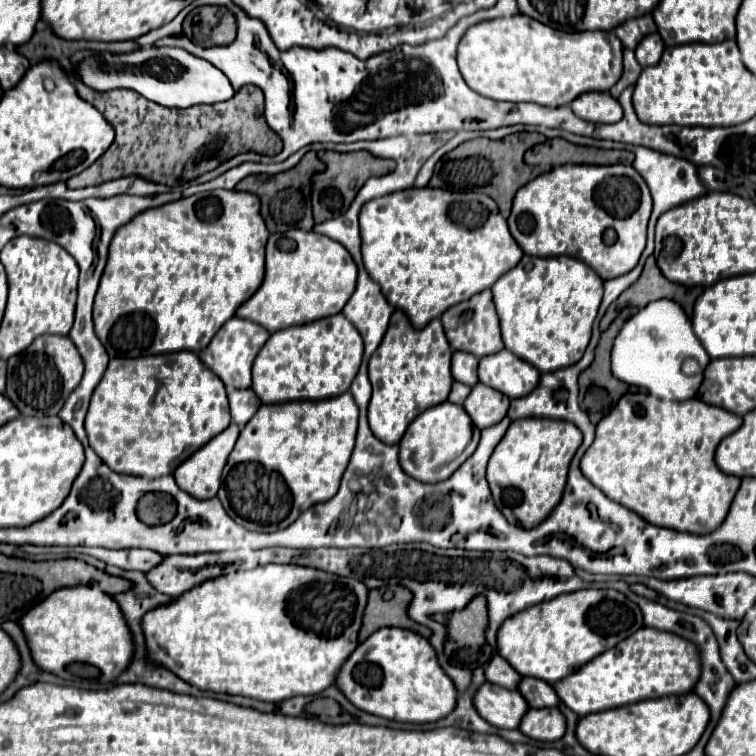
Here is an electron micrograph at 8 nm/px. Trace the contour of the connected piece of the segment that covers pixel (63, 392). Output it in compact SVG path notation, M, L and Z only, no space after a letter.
M41 335L23 353L7 359L5 395L25 417L51 417L61 411L71 391L81 383L83 371L83 359L67 335Z

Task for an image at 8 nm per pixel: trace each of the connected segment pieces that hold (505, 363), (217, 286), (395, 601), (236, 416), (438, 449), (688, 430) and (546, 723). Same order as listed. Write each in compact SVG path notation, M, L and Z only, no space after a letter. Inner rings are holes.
M503 349L479 361L479 381L505 393L509 399L517 399L537 387L539 371L531 363Z
M215 189L209 193L197 193L185 199L177 199L171 203L165 203L161 207L147 209L135 219L115 233L111 245L109 245L109 259L105 265L105 271L101 275L101 283L95 295L95 305L93 305L93 323L95 323L95 333L107 353L111 357L143 357L143 355L161 355L161 353L175 353L175 351L193 351L199 353L209 345L213 335L221 329L221 325L235 315L235 309L247 301L261 285L263 273L265 273L265 243L267 243L267 227L261 219L259 213L259 199L253 193L245 191L227 191L227 189Z
M389 585L389 587L371 591L369 601L367 601L367 613L363 615L363 627L359 633L359 641L367 639L369 635L373 635L375 631L379 631L383 627L411 629L423 637L429 637L431 629L415 623L407 615L409 601L411 601L409 589L405 589L403 585ZM387 593L393 595L393 599L383 599L383 595L387 595Z
M235 389L235 391L229 393L231 417L241 430L247 424L247 421L255 415L259 405L261 405L261 401L253 393L253 389Z
M439 403L423 411L405 431L401 443L399 443L399 461L403 471L425 483L439 483L451 477L463 461L467 461L473 451L477 449L481 431L473 427L473 421L469 419L463 405L455 403Z
M623 395L617 407L597 423L595 441L581 459L583 475L599 487L611 501L635 511L653 525L687 533L711 533L725 519L741 479L723 473L715 461L715 449L723 437L741 427L743 417L721 407L711 407L701 399L659 403L649 395Z
M559 707L551 709L529 709L519 729L537 741L557 741L567 731L567 721Z

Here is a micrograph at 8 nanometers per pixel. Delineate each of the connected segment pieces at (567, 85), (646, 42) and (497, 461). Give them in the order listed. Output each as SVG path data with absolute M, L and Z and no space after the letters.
M513 15L469 27L457 47L457 65L465 83L483 97L559 107L587 91L609 91L623 71L621 47L613 31L563 33L527 15Z
M651 33L651 35L641 39L639 47L635 49L635 57L637 57L641 67L649 67L649 65L655 65L661 59L663 49L665 49L665 45L663 45L661 35L659 33Z
M525 417L511 421L487 465L491 493L509 523L531 529L553 511L553 507L561 501L567 469L581 441L581 431L563 419Z

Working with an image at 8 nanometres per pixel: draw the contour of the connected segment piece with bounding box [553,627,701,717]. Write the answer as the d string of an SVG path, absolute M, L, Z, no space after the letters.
M643 627L623 643L617 643L611 651L605 651L603 655L591 659L591 663L585 663L581 669L571 673L567 679L561 679L553 687L569 709L573 709L579 717L585 717L589 713L631 705L643 699L689 693L699 681L699 675L701 655L695 643L669 631Z

